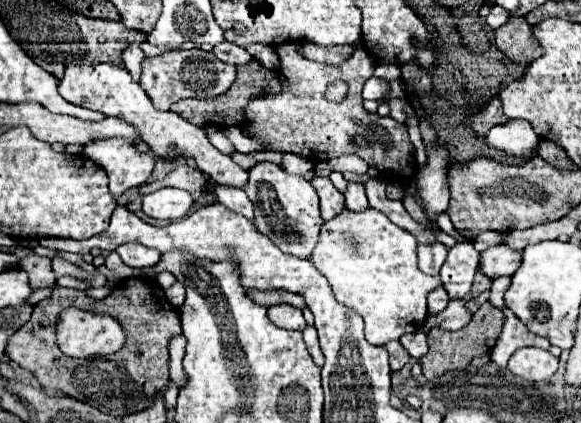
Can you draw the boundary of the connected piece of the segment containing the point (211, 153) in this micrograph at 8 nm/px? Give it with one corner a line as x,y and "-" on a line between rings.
97,62
97,64
69,66
69,68
65,68
65,76
59,80
59,94
71,104
77,104
77,106
83,106
89,110
99,110
105,116
117,116
117,118
133,124
141,132
141,138
149,144
149,148
159,156
173,144
183,158
193,156
197,162
197,168
201,172
205,172
217,186
233,186
233,188
245,186
247,170
237,166
229,156
221,154
209,142
207,134
199,126
193,126
191,122
183,120
181,116
177,116
173,112
157,110
151,104
149,96
143,92
143,88
125,70
125,64

